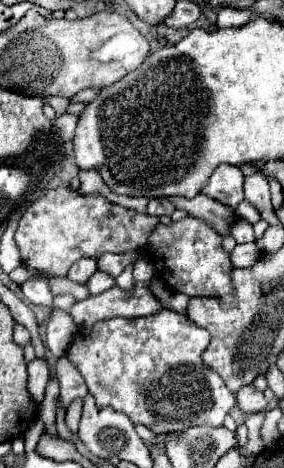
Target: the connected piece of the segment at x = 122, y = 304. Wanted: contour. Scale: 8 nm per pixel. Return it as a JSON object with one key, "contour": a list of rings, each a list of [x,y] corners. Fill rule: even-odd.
{"contour":[[[136,260],[134,262],[134,278],[136,278],[136,284],[132,290],[124,292],[120,290],[118,286],[102,292],[102,294],[96,294],[96,296],[90,296],[86,300],[80,300],[72,306],[70,310],[70,316],[72,320],[80,326],[94,326],[98,320],[108,320],[108,318],[114,318],[114,316],[122,316],[122,318],[138,318],[138,316],[148,316],[148,314],[154,314],[158,310],[162,310],[162,304],[158,302],[158,298],[148,290],[148,284],[154,280],[154,264],[148,262],[148,260]]]}

